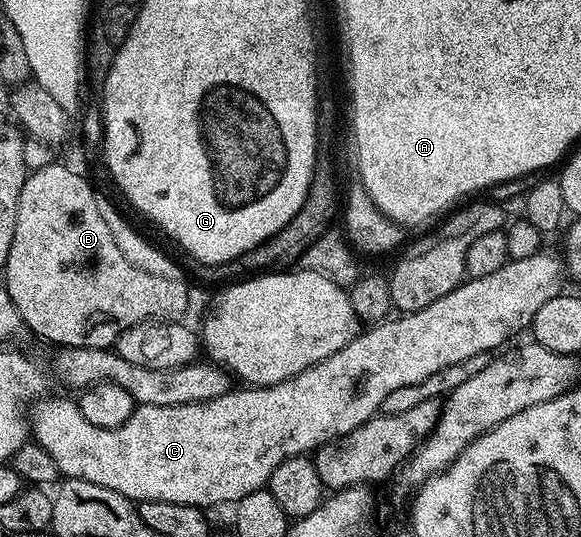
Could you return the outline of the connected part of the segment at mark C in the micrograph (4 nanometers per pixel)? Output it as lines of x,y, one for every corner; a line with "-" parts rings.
543,251
528,255
528,259
509,260
500,271
492,271
492,275
469,278
448,291
448,295
436,299
436,303
428,303
428,307
420,311
395,316
359,332
348,347
275,385
238,387
242,389
235,388
211,401
191,405
140,405
115,429
101,429
96,423
88,423
77,400
47,396
32,409
33,440
56,459
56,467
63,478
108,487
108,491
116,491
135,503
163,501
199,507
237,503
244,495
267,488
272,471
276,471
284,459
317,451
338,437
348,435
348,431
356,431
356,427
381,410
384,399
388,399
392,391
412,387
412,383
420,383
449,365
459,365
481,353
501,350
505,346
502,344
513,333
529,330
536,311
546,300
563,292
564,261
555,253

